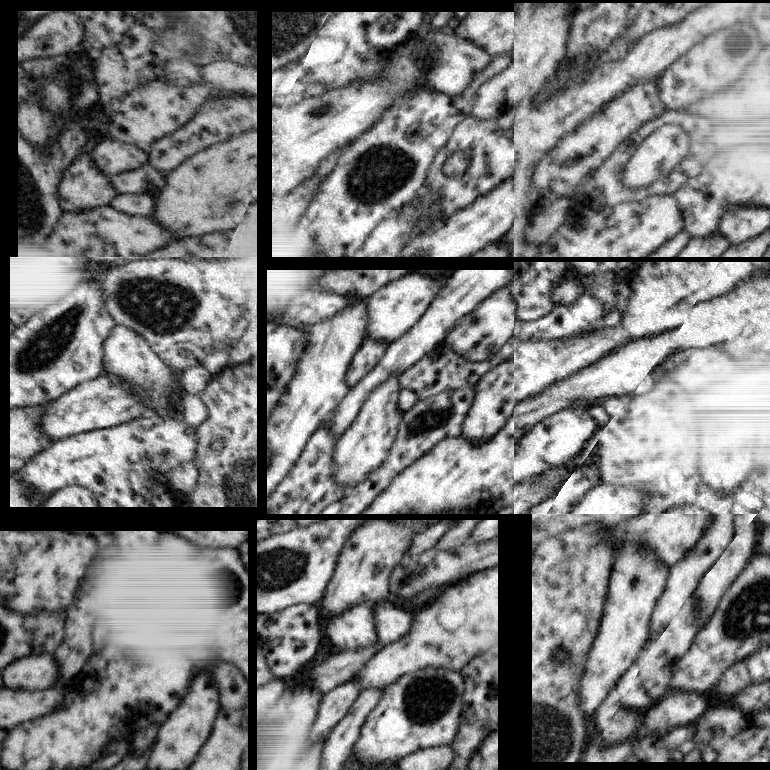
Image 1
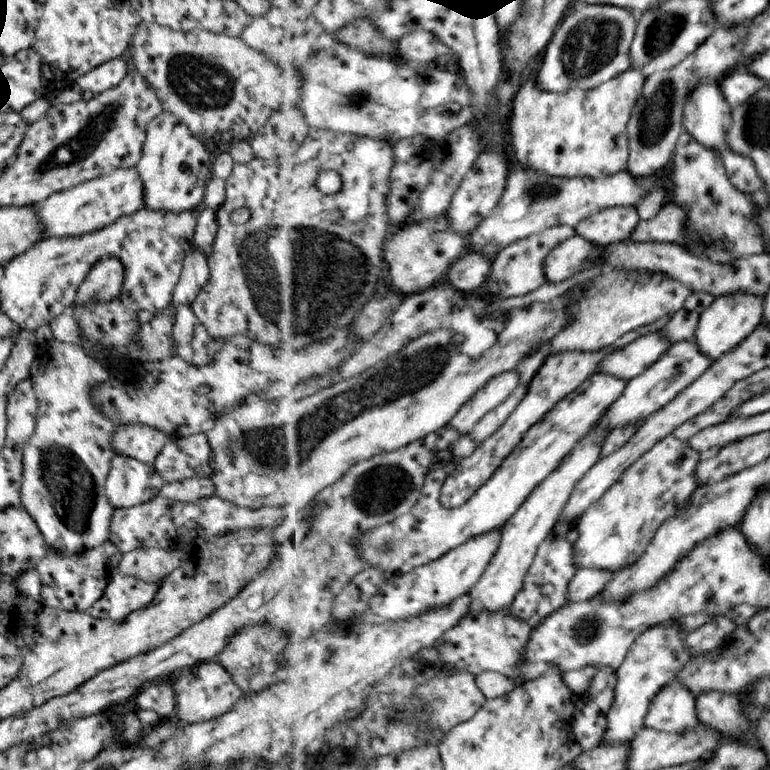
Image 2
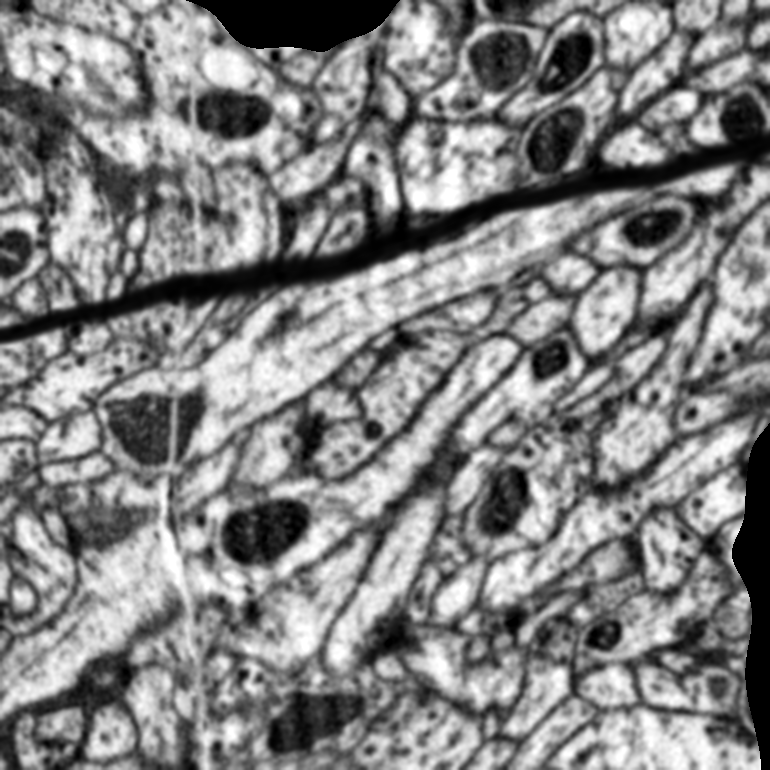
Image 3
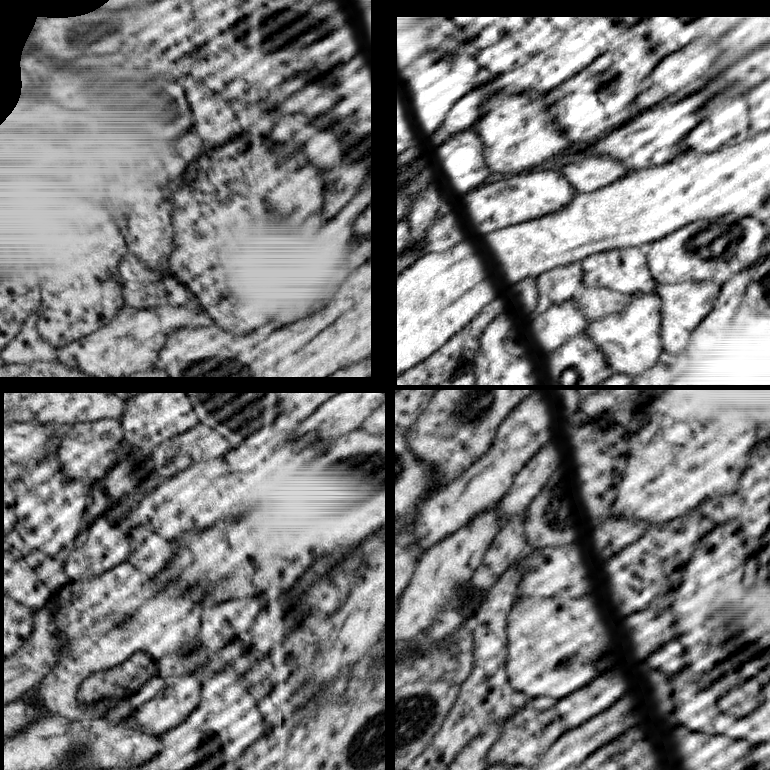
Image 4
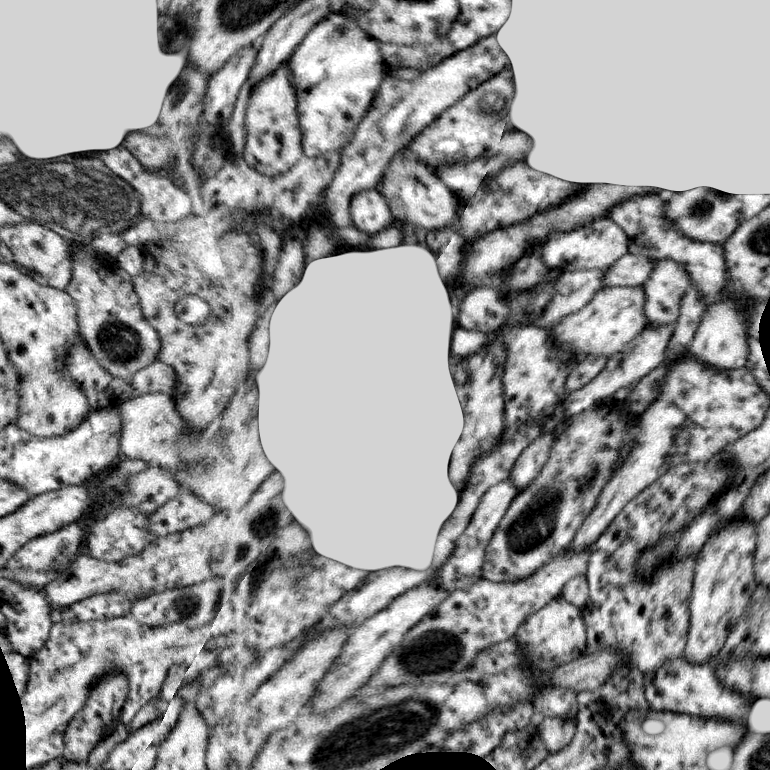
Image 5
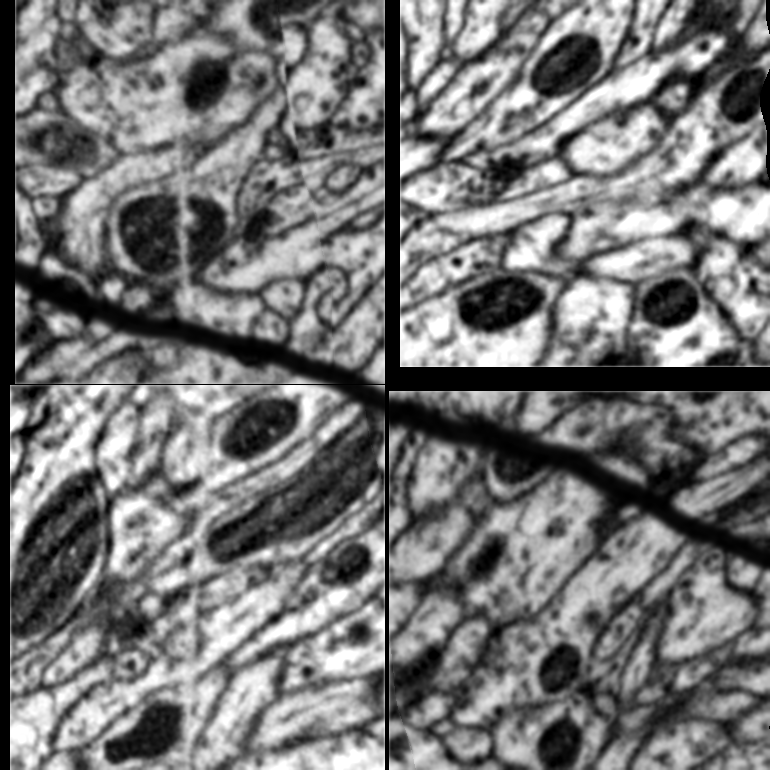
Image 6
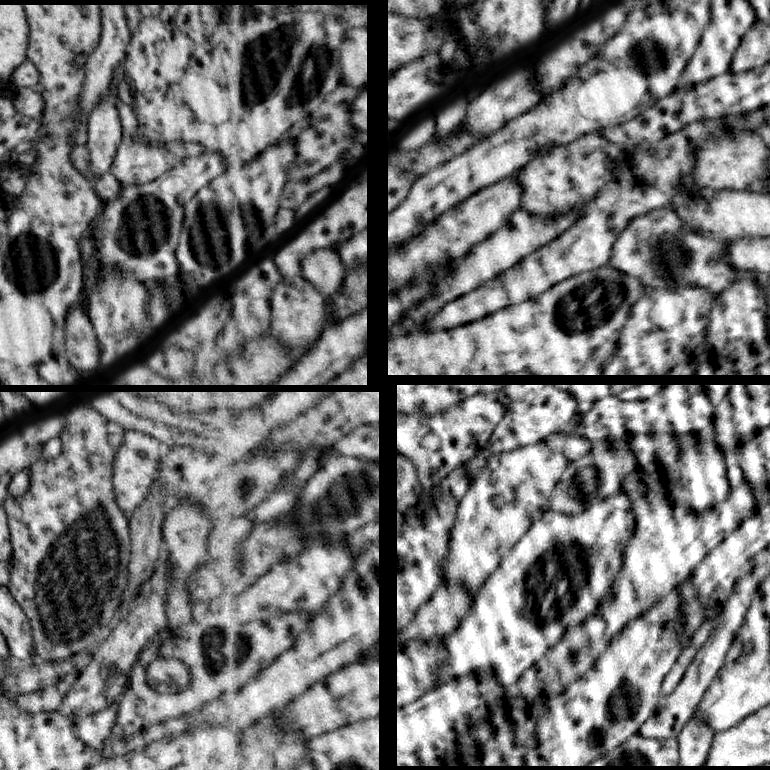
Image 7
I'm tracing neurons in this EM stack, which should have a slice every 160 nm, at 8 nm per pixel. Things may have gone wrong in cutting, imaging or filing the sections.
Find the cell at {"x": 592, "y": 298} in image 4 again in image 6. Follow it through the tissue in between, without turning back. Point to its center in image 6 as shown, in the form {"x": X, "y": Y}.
{"x": 635, "y": 265}

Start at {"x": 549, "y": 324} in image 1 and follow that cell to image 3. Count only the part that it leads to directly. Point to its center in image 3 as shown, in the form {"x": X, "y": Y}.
{"x": 50, "y": 571}

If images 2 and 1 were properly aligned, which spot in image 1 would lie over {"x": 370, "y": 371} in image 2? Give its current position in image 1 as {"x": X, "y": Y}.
{"x": 362, "y": 60}

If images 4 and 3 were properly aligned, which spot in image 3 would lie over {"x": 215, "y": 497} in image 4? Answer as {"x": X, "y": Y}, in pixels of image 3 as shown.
{"x": 130, "y": 534}

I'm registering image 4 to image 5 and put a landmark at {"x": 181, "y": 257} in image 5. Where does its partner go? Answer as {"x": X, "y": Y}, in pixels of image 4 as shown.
{"x": 221, "y": 191}

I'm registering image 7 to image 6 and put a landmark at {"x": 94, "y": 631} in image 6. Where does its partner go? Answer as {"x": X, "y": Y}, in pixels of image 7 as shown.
{"x": 132, "y": 649}

